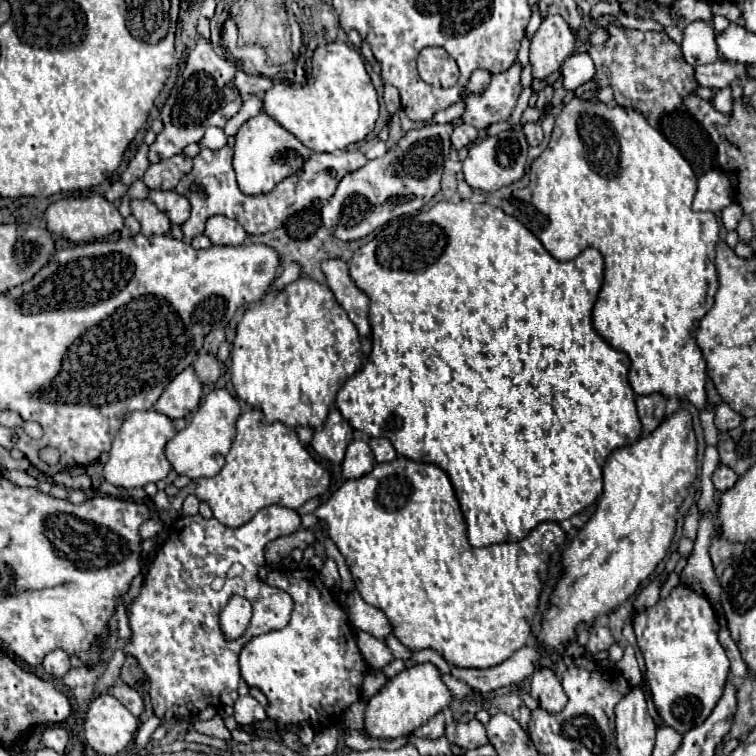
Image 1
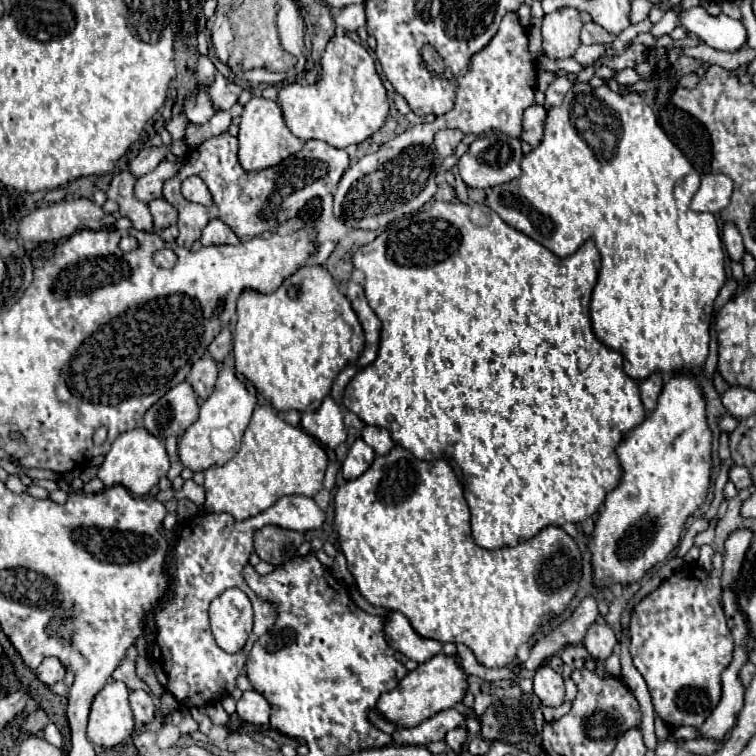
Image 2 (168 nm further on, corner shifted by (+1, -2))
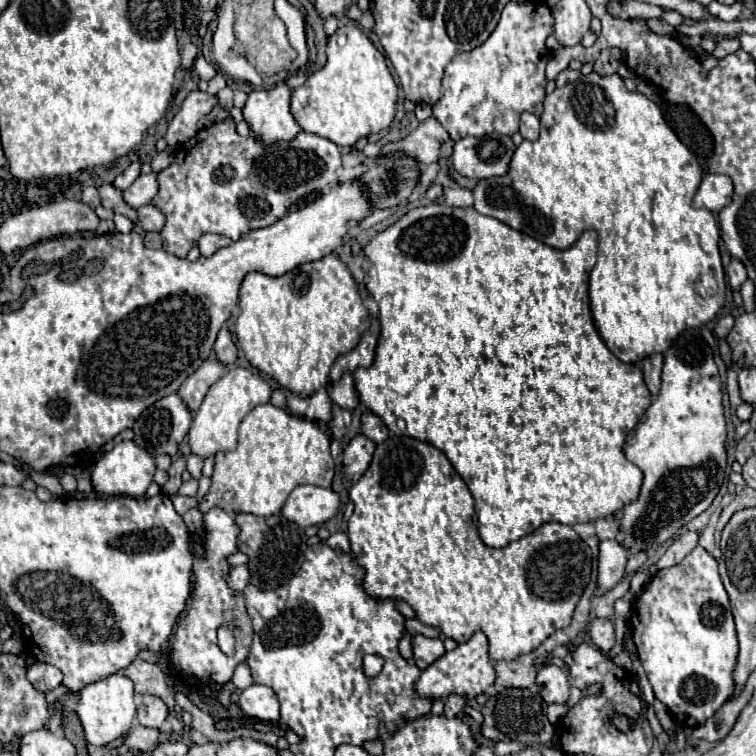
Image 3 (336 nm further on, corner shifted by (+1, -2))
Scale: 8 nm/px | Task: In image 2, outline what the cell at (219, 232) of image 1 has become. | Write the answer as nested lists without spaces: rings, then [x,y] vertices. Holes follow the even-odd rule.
[[[211,219],[203,229],[201,243],[203,245],[237,245],[239,237],[221,219]]]

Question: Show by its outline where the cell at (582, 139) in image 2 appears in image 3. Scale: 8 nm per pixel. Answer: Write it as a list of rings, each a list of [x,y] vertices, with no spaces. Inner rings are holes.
[[[589,73],[589,75],[581,75],[579,79],[555,89],[553,93],[549,93],[545,97],[545,111],[541,115],[541,135],[537,141],[523,141],[509,163],[509,171],[507,175],[501,177],[489,177],[489,179],[481,179],[475,189],[473,189],[473,197],[475,197],[475,209],[483,215],[495,217],[501,223],[539,239],[541,243],[555,247],[555,249],[567,249],[569,245],[573,245],[577,241],[577,237],[581,235],[583,229],[595,229],[599,233],[599,257],[597,263],[591,271],[591,281],[589,281],[589,297],[591,297],[591,313],[597,325],[599,335],[603,337],[605,345],[611,349],[611,353],[625,361],[625,363],[637,363],[641,361],[645,355],[653,355],[653,353],[665,353],[667,347],[671,345],[671,339],[675,339],[675,335],[679,335],[679,331],[683,331],[683,327],[701,327],[707,321],[715,319],[723,305],[725,305],[725,275],[723,275],[723,265],[721,265],[721,255],[719,255],[719,229],[715,223],[715,217],[711,211],[707,209],[693,209],[691,207],[691,199],[701,183],[701,167],[695,159],[695,155],[679,141],[679,137],[675,135],[675,131],[667,125],[667,121],[663,119],[661,109],[647,99],[645,95],[641,95],[639,91],[627,91],[623,85],[623,79],[613,73],[613,75],[599,75],[599,73]],[[709,273],[715,277],[717,281],[717,293],[703,297],[697,293],[697,279],[699,275]]]

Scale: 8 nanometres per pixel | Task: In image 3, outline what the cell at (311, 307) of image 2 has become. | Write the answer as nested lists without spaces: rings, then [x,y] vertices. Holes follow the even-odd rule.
[[[333,253],[319,261],[303,263],[279,277],[269,277],[257,271],[249,273],[239,289],[239,307],[241,315],[235,323],[235,335],[245,357],[255,369],[273,377],[281,387],[297,395],[311,395],[329,383],[329,369],[333,361],[359,343],[361,335],[369,329],[371,319],[351,271]]]

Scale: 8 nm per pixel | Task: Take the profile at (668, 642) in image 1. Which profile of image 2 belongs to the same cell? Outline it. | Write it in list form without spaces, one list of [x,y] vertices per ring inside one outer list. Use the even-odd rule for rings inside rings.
[[[699,567],[671,575],[637,603],[631,637],[631,657],[647,681],[655,713],[669,727],[701,727],[721,699],[721,673],[735,647],[721,607],[721,581]]]

